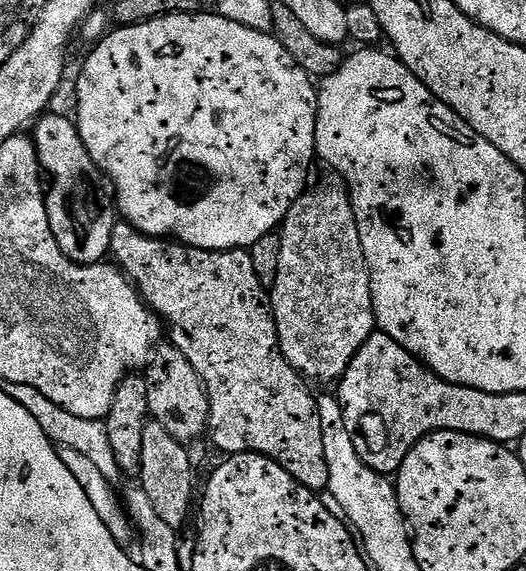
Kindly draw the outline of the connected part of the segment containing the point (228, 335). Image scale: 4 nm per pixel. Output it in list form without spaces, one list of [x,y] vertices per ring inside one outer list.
[[[116,222],[111,238],[110,258],[120,271],[135,284],[144,303],[171,330],[170,342],[193,365],[207,391],[209,415],[206,434],[223,453],[258,453],[267,456],[285,473],[289,473],[310,491],[319,493],[329,481],[329,465],[325,465],[325,437],[321,437],[321,417],[316,396],[311,396],[308,380],[289,365],[279,348],[275,317],[271,314],[265,285],[253,269],[247,249],[210,251],[191,247],[138,231],[132,223]]]

